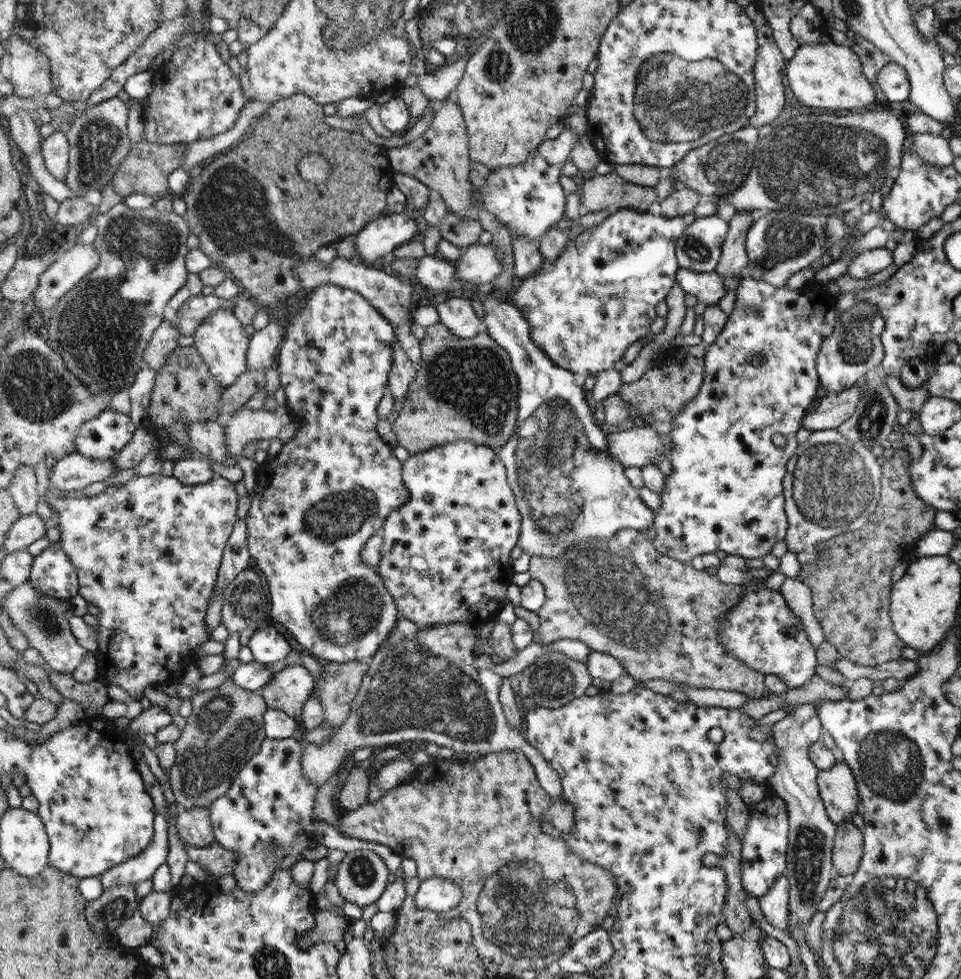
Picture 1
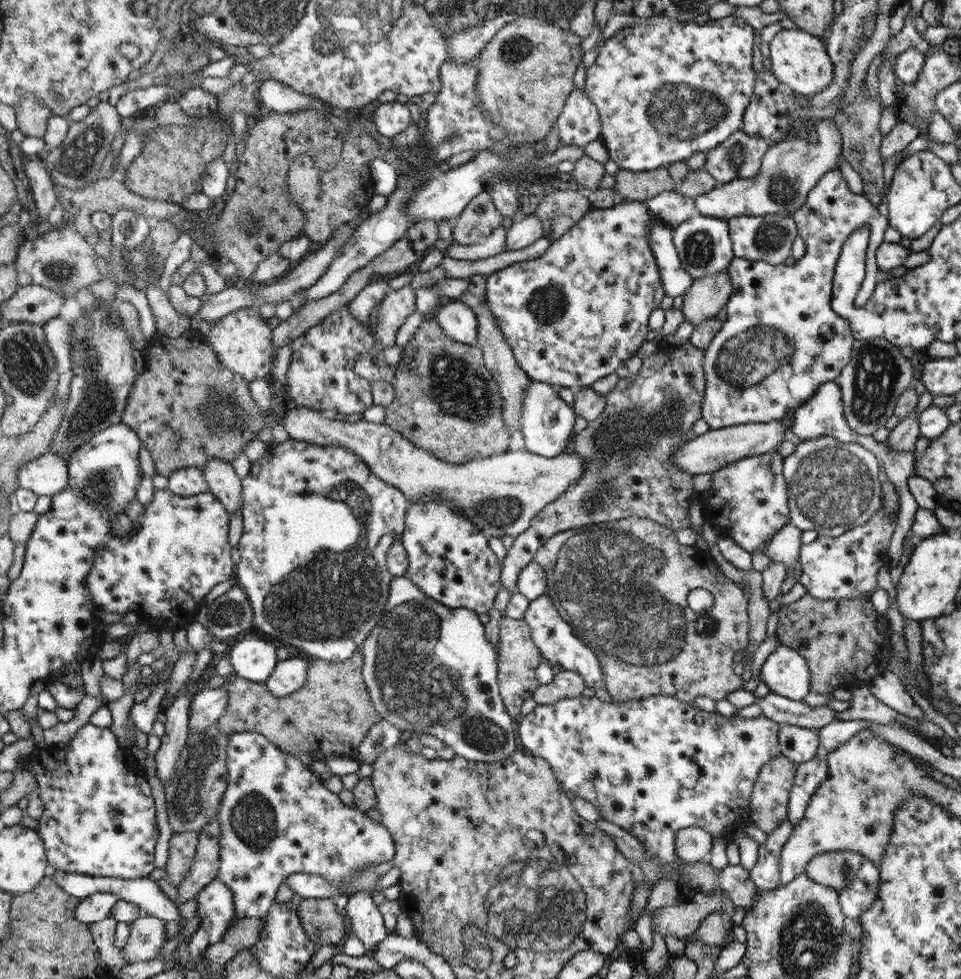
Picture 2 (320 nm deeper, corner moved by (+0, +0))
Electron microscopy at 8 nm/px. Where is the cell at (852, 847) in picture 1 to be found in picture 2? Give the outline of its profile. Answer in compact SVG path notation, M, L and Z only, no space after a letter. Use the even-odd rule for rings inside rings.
M834 850L815 856L807 864L806 874L818 884L840 892L856 878L863 856L851 850Z

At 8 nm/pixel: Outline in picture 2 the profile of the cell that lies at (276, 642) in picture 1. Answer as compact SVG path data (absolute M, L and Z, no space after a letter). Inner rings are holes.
M255 630L244 633L228 654L234 674L255 683L268 680L279 661L276 648Z

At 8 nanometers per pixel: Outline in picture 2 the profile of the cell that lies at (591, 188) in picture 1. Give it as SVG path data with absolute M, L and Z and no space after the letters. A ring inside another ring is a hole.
M658 167L651 171L634 172L619 169L615 174L614 190L618 199L646 200L666 191L672 191L674 180L668 167Z

